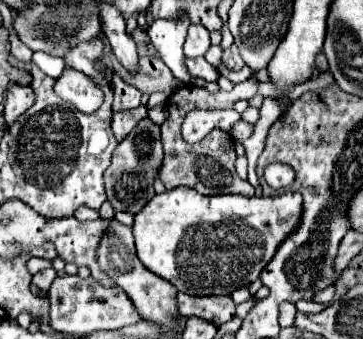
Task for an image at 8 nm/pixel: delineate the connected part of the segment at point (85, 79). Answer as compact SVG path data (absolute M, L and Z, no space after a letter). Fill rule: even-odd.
M65 66L63 74L57 78L53 86L55 94L63 100L71 102L81 112L95 112L103 104L103 90L83 72Z

